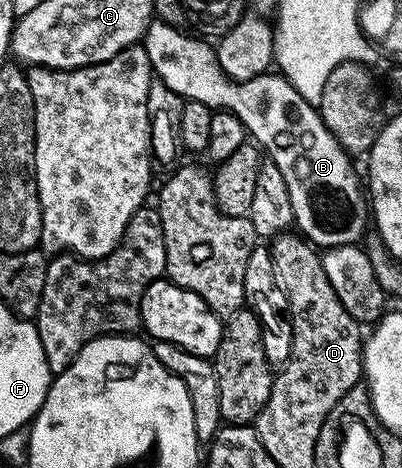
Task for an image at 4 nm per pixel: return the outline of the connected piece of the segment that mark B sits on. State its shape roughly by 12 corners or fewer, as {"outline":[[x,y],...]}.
{"outline":[[156,20],[156,81],[229,111],[275,163],[314,247],[371,222],[354,159],[277,72],[228,78],[204,37]]}

